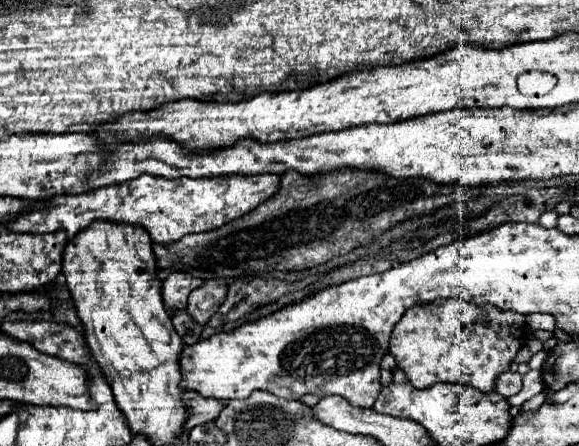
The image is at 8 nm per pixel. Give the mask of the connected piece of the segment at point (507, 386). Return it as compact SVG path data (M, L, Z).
M507 370L505 374L501 374L501 376L497 376L497 394L501 394L501 396L505 396L505 398L509 398L509 396L513 396L513 394L517 394L519 390L521 390L521 376L519 376L519 372L511 372L511 370Z

